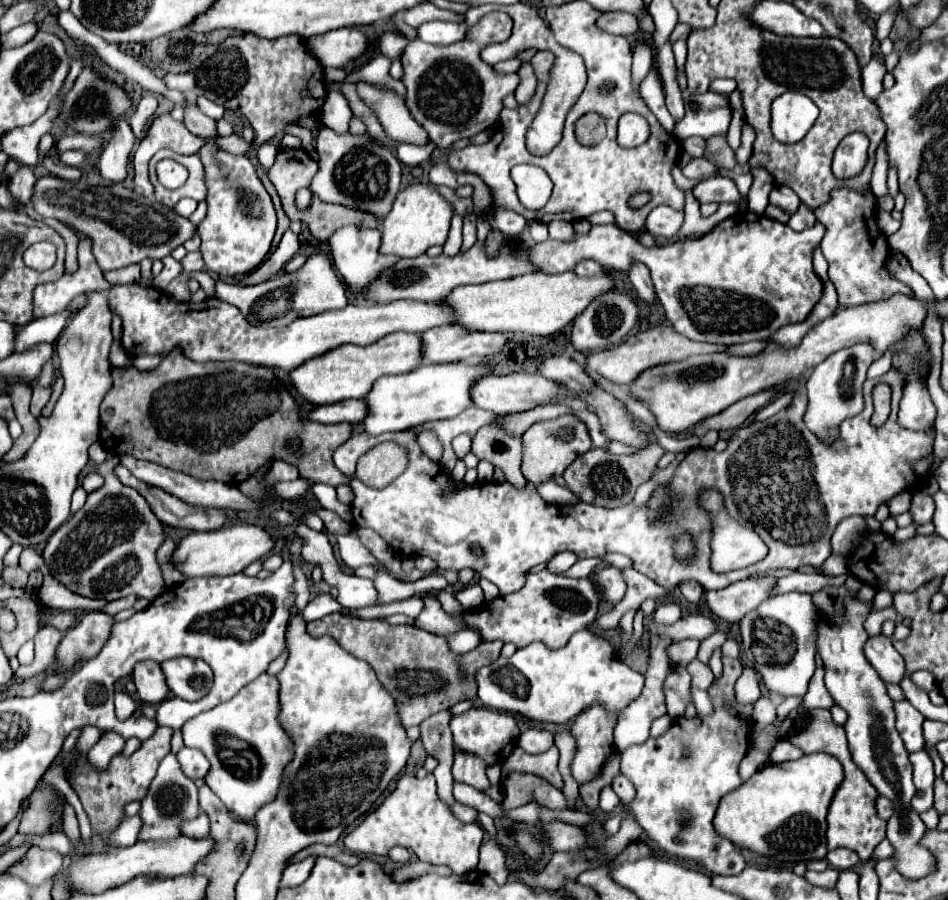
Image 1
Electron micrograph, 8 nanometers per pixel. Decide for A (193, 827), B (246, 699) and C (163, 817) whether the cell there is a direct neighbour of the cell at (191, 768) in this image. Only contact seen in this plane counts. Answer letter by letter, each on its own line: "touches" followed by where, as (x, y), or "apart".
A: apart
B: touches (204, 755)
C: touches (182, 769)

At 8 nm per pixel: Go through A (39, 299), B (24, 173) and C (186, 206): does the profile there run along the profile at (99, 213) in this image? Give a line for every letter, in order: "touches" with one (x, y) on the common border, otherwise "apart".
A: touches (92, 253)
B: touches (32, 191)
C: touches (178, 214)

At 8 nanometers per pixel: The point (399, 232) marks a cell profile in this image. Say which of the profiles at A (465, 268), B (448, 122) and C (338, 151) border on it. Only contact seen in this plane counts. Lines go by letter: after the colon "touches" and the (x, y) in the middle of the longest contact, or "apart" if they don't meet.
A: touches (413, 257)
B: apart
C: touches (392, 202)

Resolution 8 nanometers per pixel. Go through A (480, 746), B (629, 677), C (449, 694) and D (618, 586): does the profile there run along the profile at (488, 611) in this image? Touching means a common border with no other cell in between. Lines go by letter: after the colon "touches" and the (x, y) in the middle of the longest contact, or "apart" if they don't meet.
A: apart
B: touches (548, 646)
C: touches (429, 631)
D: touches (595, 586)

